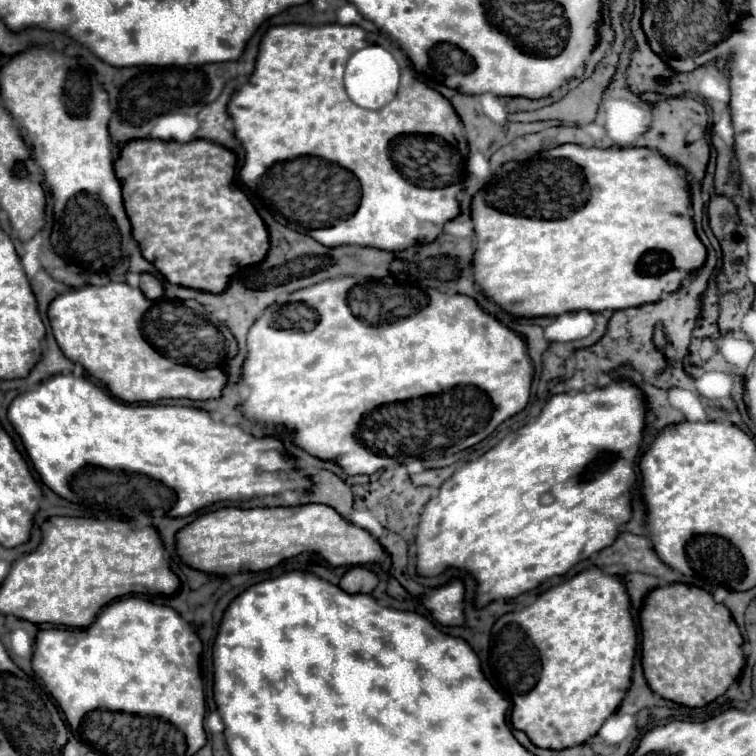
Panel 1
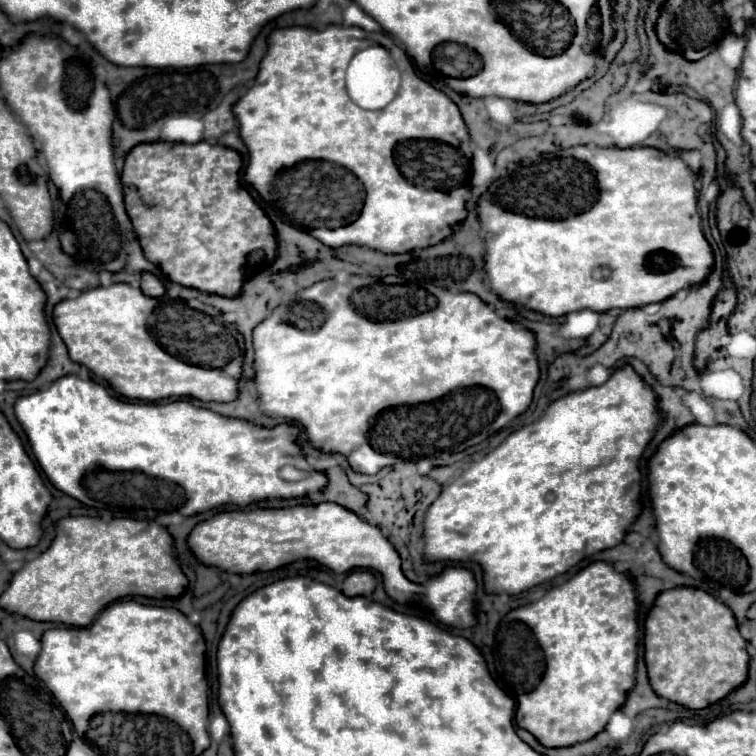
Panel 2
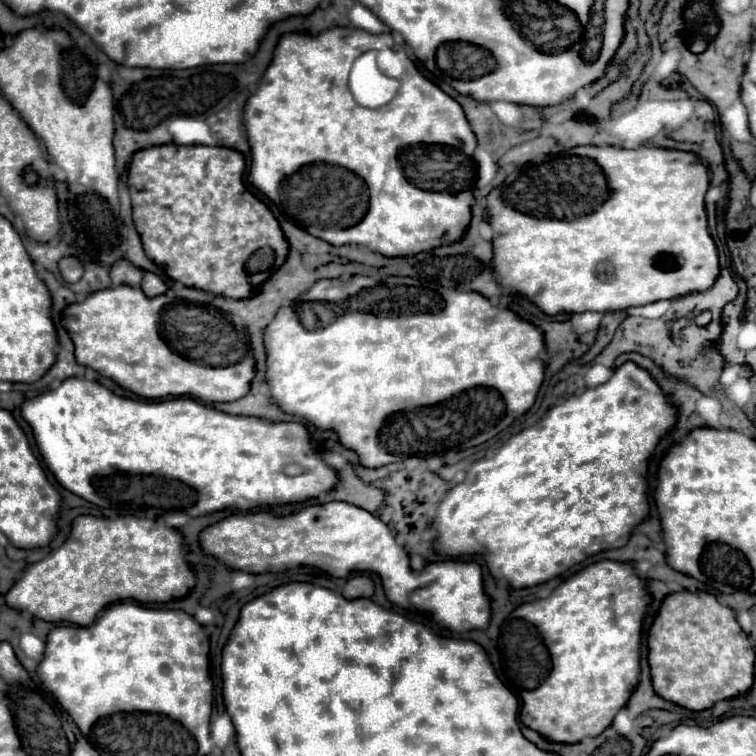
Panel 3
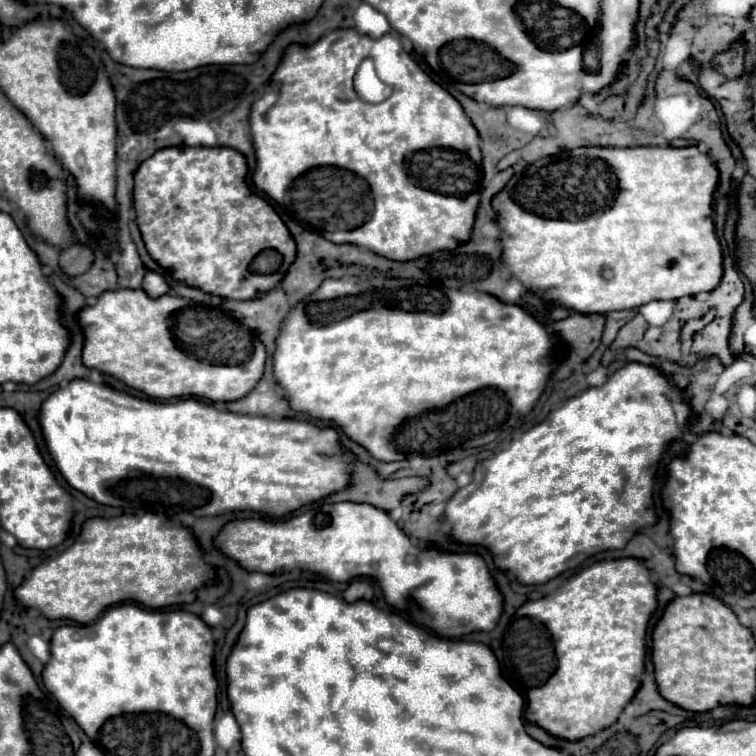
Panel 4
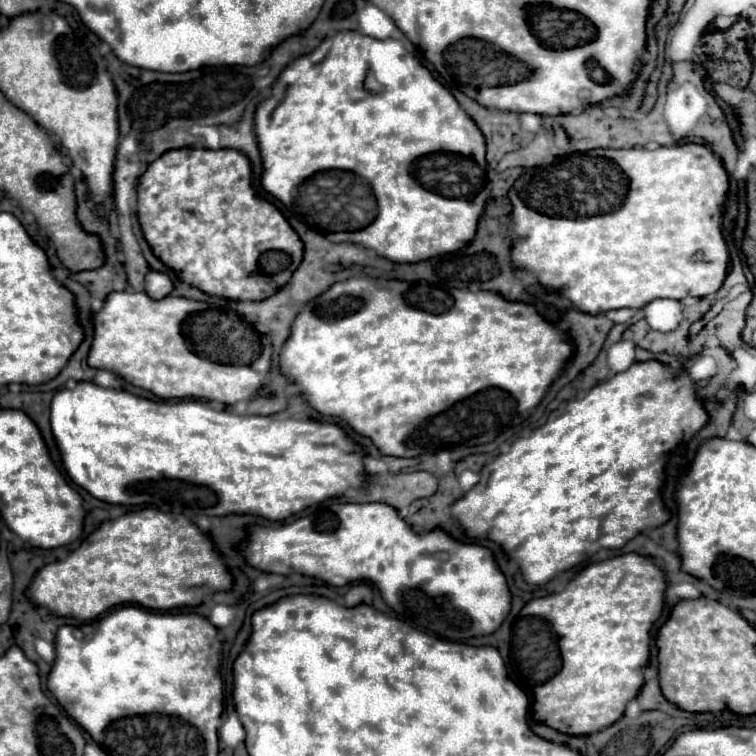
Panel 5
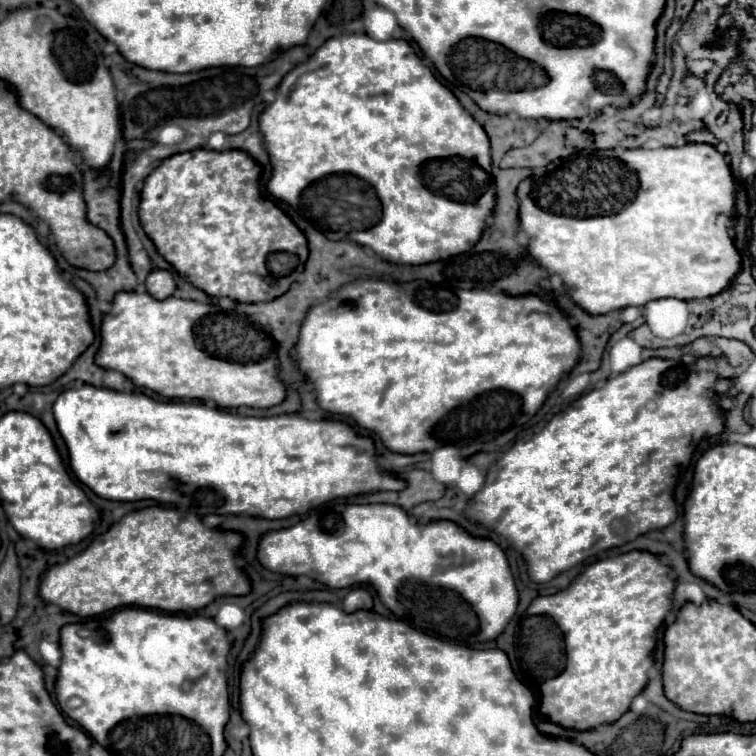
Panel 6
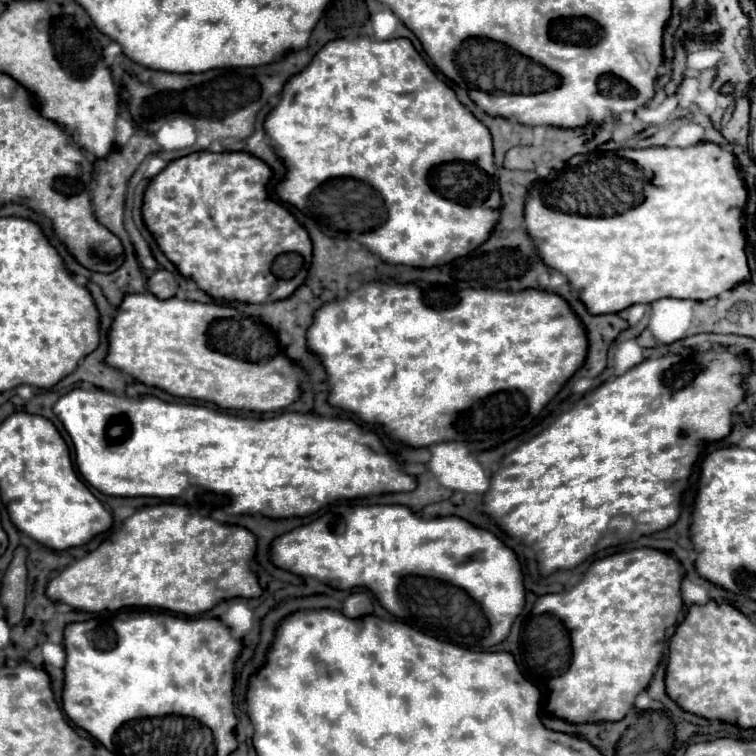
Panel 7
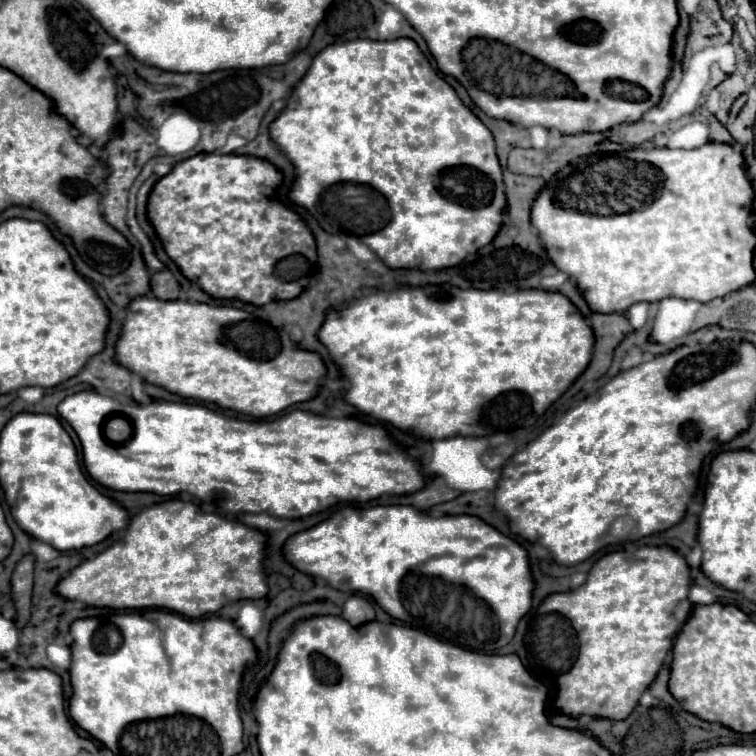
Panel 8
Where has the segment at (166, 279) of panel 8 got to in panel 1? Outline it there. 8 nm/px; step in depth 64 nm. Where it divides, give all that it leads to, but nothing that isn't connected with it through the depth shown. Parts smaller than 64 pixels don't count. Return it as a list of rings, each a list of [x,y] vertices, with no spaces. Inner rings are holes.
[[[142,274],[138,288],[140,288],[140,290],[144,292],[144,296],[148,296],[150,300],[158,300],[158,298],[164,296],[162,282],[160,282],[156,276],[152,276],[152,274]]]

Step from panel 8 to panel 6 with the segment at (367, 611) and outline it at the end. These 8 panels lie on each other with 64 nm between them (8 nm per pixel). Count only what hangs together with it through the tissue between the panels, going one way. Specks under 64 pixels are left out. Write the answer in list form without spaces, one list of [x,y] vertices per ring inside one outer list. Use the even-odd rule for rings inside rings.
[[[354,588],[344,598],[344,610],[346,612],[356,612],[360,608],[364,608],[364,610],[372,608],[372,594],[368,588]]]

